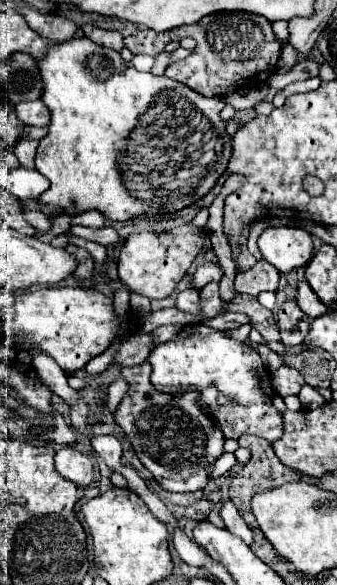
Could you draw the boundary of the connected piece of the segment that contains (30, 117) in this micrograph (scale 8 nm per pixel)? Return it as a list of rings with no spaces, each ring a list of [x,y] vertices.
[[[42,100],[20,102],[16,106],[18,118],[30,126],[48,126],[50,124],[50,110],[44,106]]]

